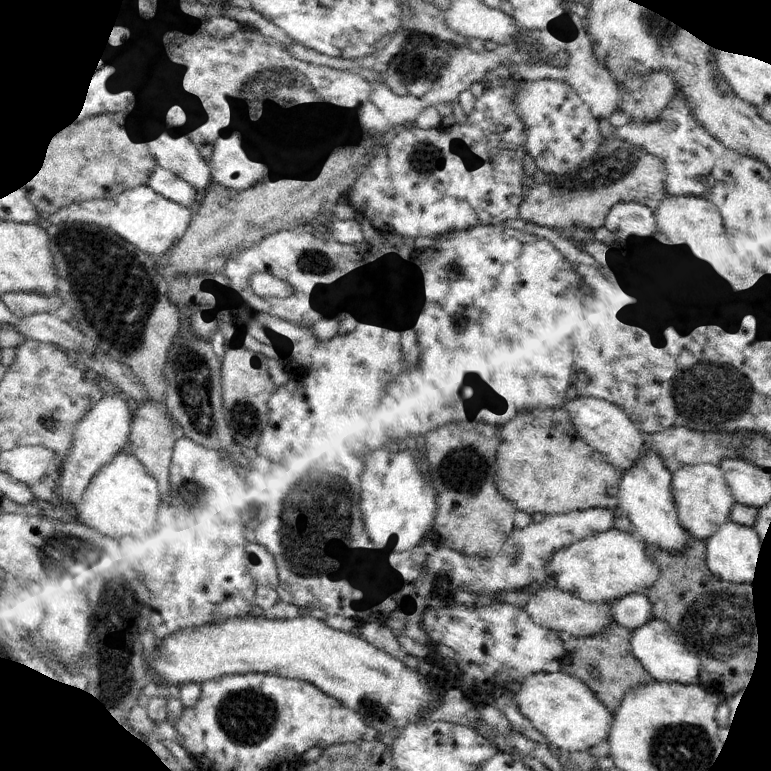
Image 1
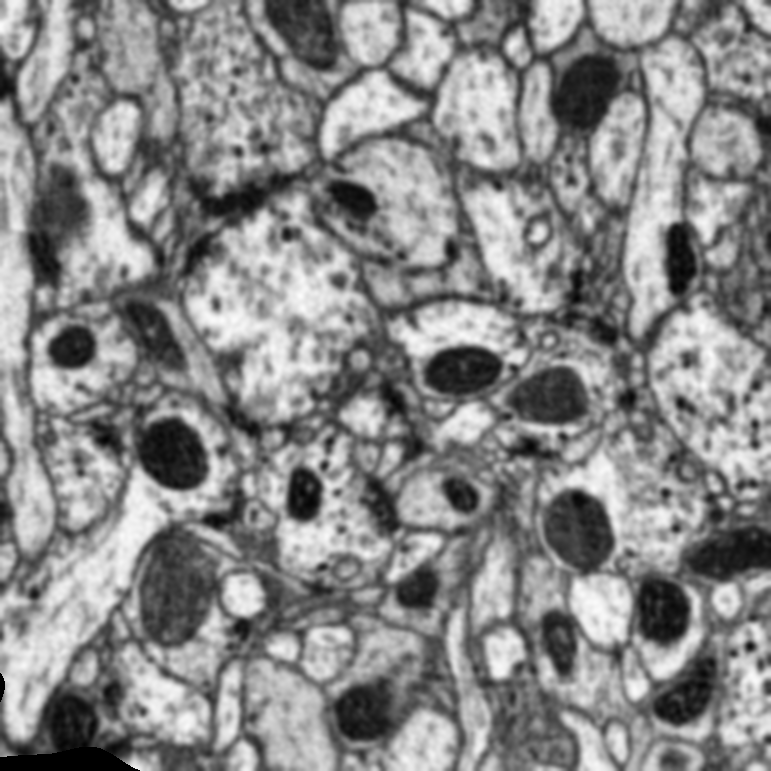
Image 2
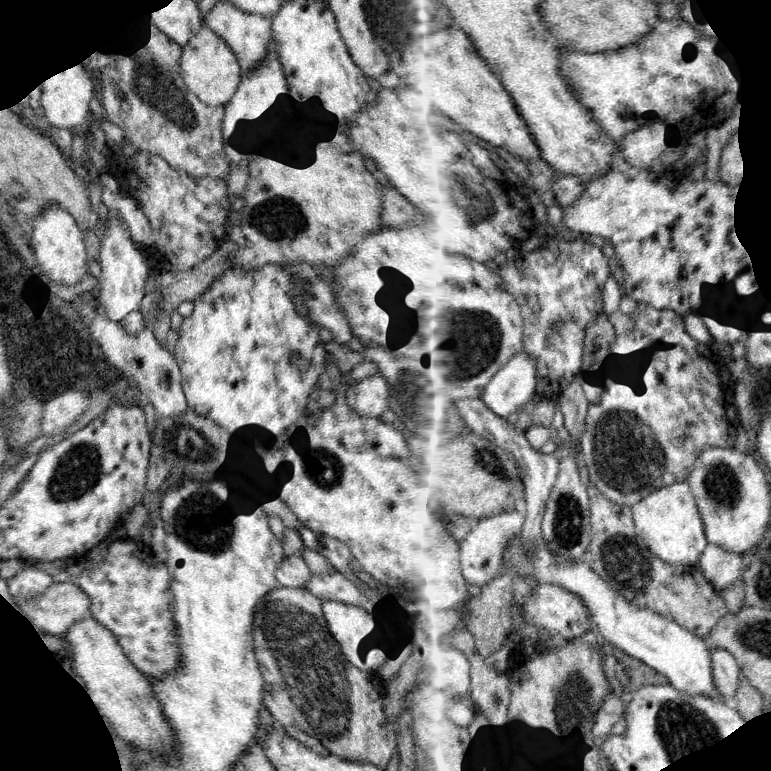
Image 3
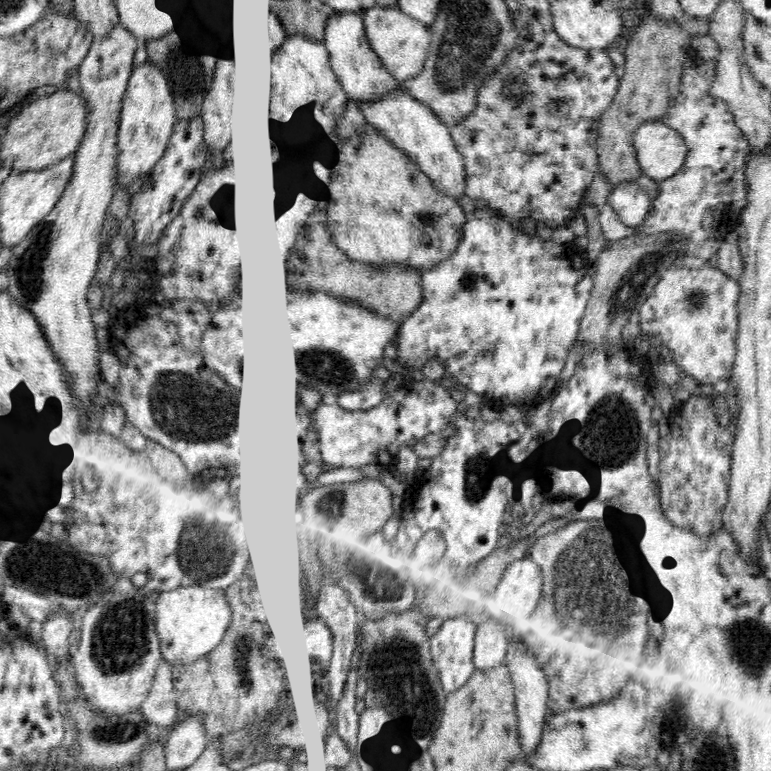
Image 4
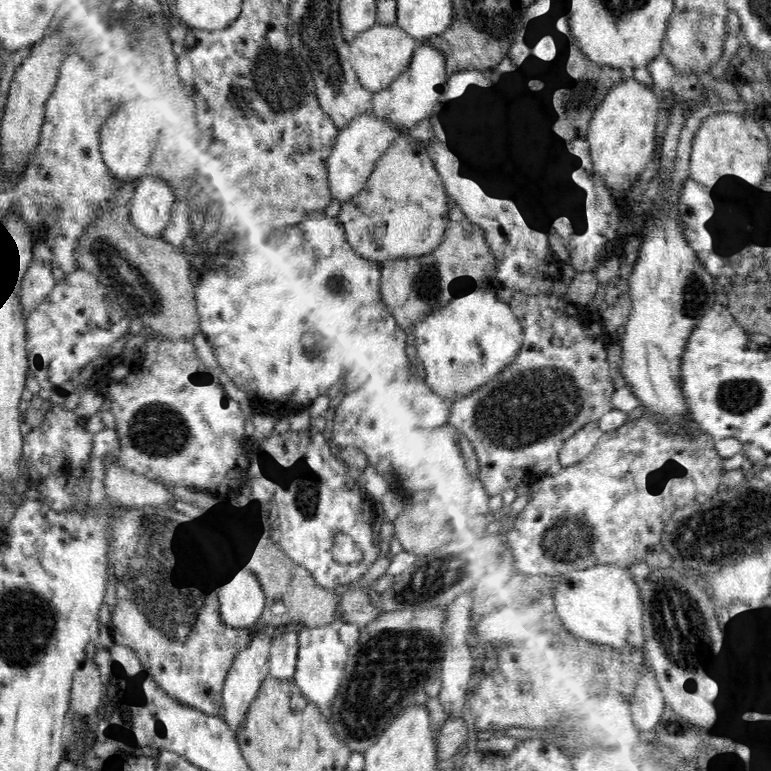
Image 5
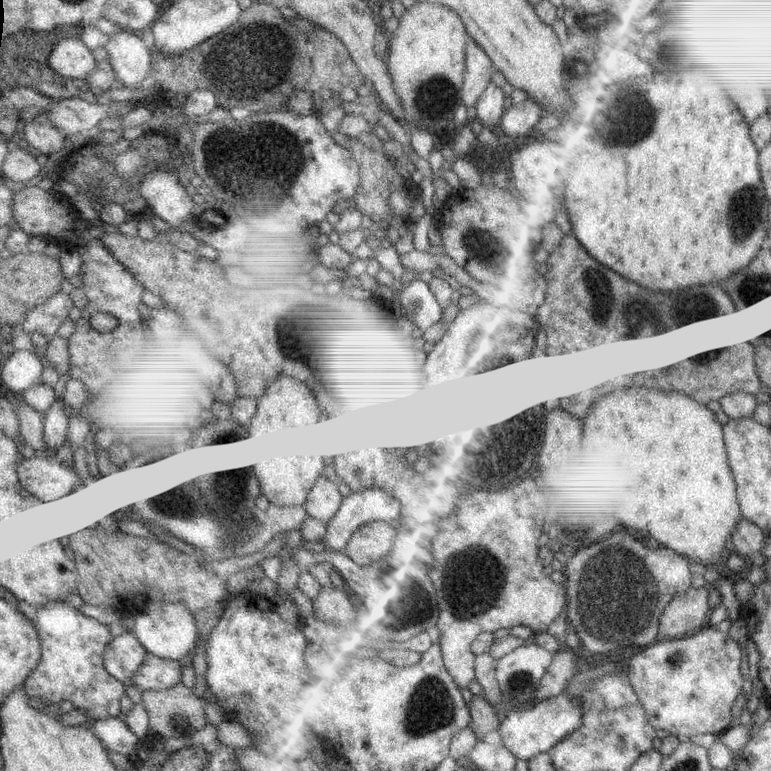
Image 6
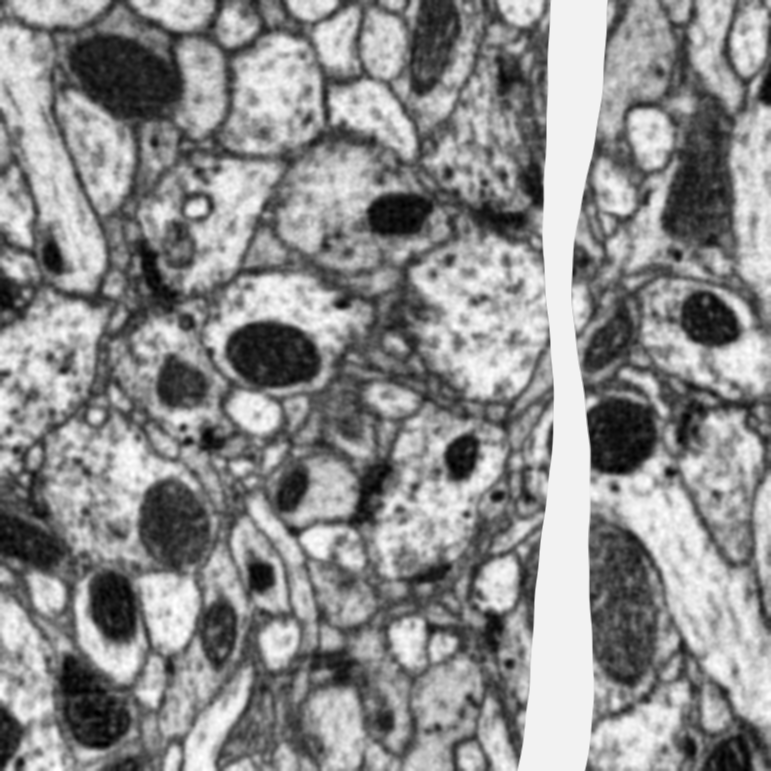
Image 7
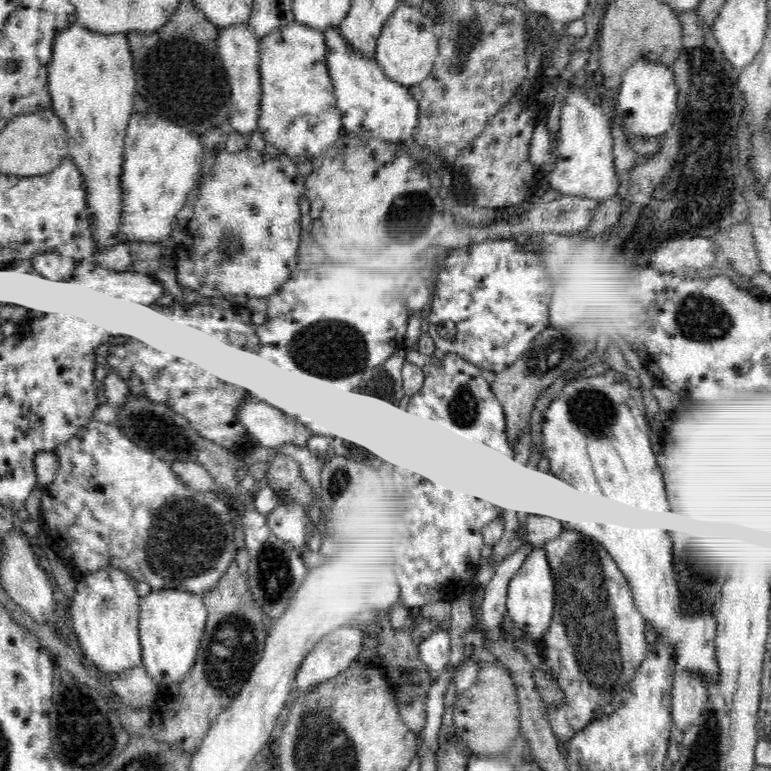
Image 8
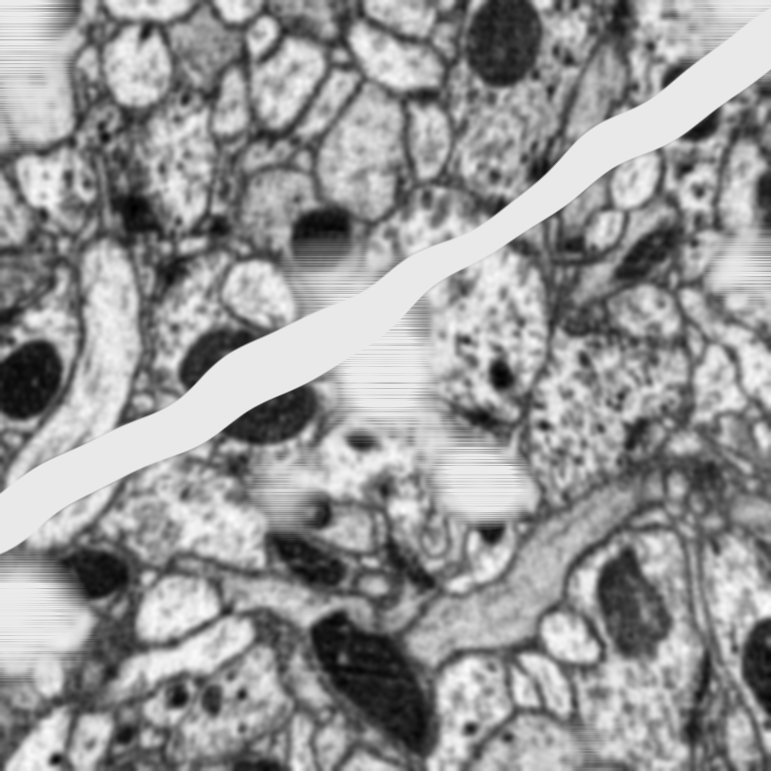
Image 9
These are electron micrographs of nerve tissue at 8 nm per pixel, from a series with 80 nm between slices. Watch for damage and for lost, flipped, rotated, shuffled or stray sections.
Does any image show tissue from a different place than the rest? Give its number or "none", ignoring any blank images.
6

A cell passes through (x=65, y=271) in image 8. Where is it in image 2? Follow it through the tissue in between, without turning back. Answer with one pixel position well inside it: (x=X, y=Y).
(x=720, y=258)

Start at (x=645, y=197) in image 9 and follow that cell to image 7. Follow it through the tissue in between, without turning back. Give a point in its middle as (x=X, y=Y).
(x=650, y=131)

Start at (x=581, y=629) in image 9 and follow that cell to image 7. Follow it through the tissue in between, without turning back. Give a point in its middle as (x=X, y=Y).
(x=495, y=592)

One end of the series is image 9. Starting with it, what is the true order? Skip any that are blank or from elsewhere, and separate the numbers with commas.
9, 1, 5, 4, 2, 7, 3, 8

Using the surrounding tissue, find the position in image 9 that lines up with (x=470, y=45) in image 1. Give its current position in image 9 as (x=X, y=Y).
(x=716, y=439)

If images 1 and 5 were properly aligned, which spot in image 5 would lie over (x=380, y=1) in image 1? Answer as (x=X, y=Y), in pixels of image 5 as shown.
(x=20, y=519)

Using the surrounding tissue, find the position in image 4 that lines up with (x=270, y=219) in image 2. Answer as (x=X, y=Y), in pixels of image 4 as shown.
(x=510, y=248)

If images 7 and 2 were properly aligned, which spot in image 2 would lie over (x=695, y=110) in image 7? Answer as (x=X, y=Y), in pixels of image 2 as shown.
(x=71, y=100)

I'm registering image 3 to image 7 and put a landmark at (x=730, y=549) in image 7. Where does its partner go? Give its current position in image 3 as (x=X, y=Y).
(x=158, y=649)

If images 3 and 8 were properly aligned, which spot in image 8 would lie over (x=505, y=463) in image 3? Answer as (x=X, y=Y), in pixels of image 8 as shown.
(x=321, y=501)

